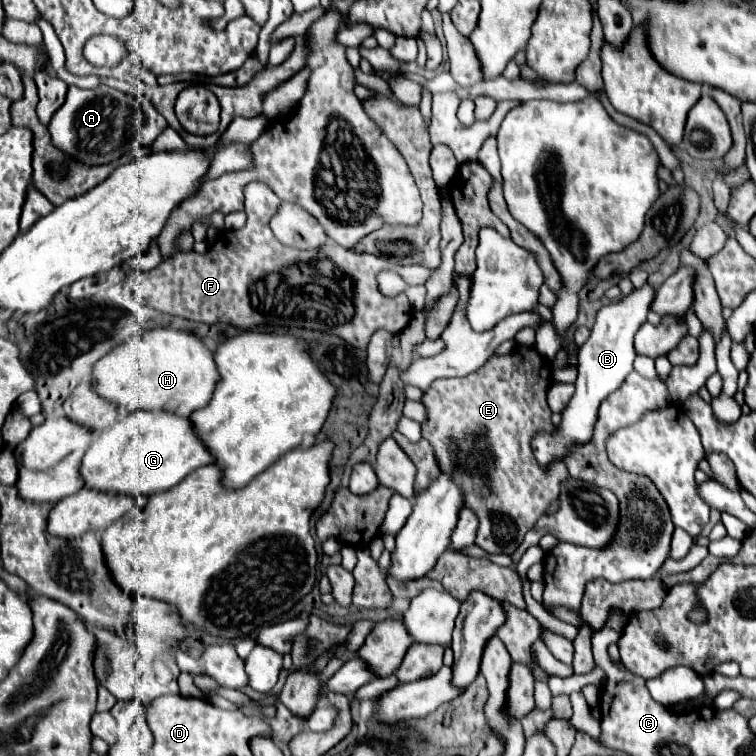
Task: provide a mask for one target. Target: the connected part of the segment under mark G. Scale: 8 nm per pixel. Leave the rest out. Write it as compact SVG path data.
M135 410L103 430L87 448L81 460L81 480L89 490L125 496L149 496L169 490L189 472L211 464L213 458L195 436L189 418L179 418L163 410Z

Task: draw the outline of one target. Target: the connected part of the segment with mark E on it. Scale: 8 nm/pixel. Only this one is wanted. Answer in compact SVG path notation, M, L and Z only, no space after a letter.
M515 344L509 354L493 356L479 370L453 380L435 380L423 394L421 402L427 408L427 420L421 422L423 438L433 446L437 464L443 474L449 474L461 490L465 490L465 508L473 510L479 520L475 544L487 552L511 554L523 540L525 532L535 526L541 514L547 512L551 502L559 496L559 482L567 478L563 462L541 470L533 462L533 450L529 450L529 438L537 430L553 430L551 410L547 404L547 390L551 386L551 364L533 346Z

